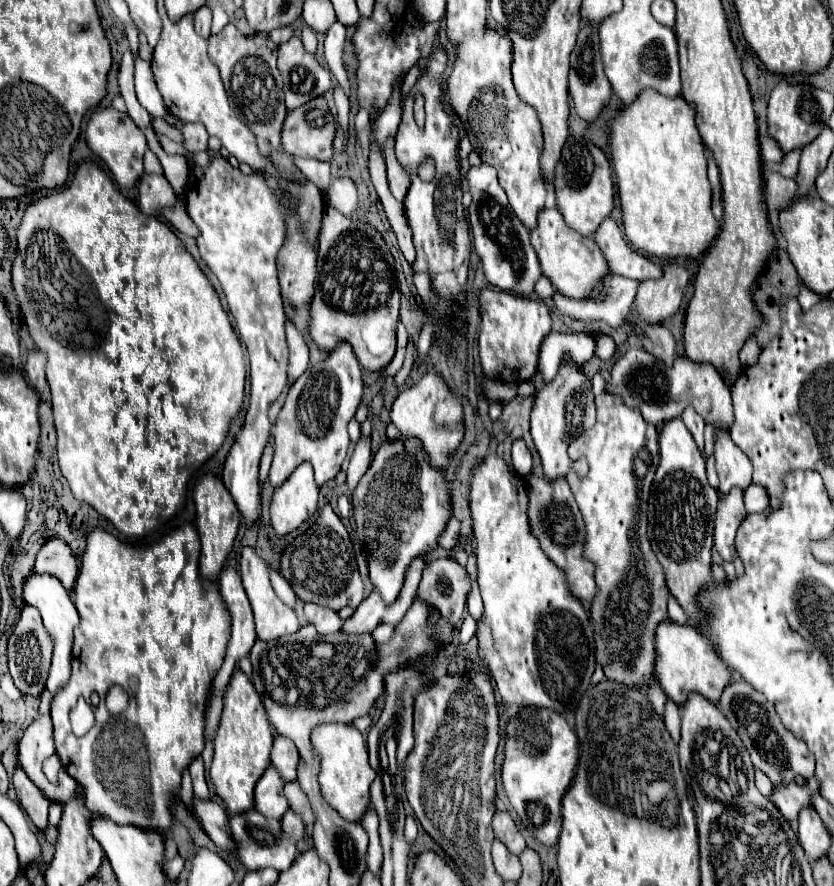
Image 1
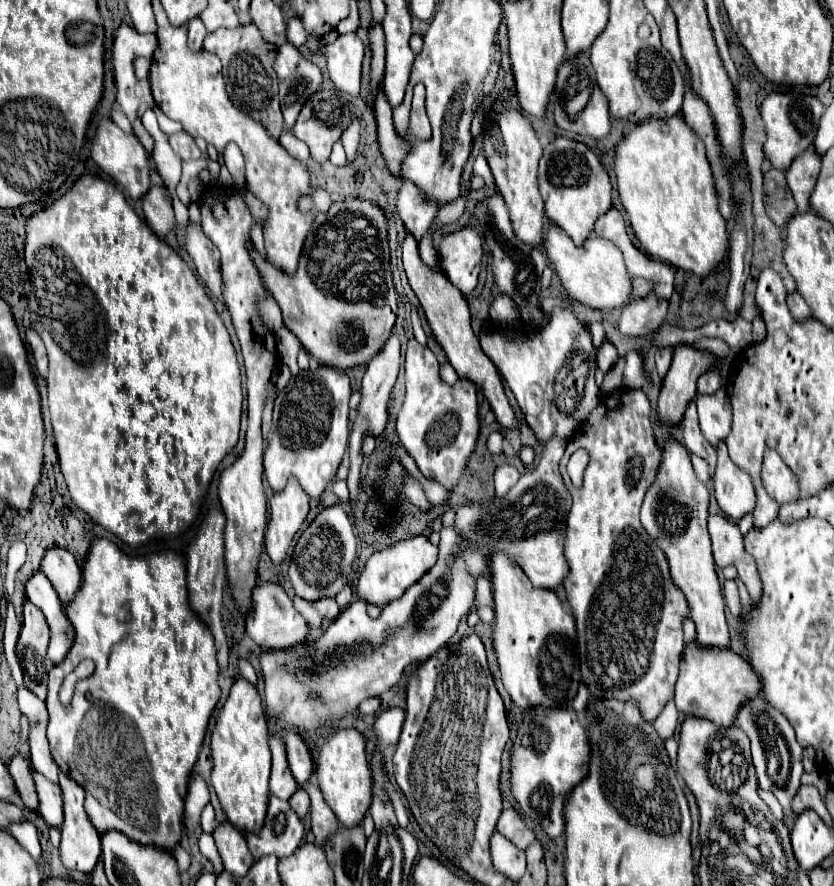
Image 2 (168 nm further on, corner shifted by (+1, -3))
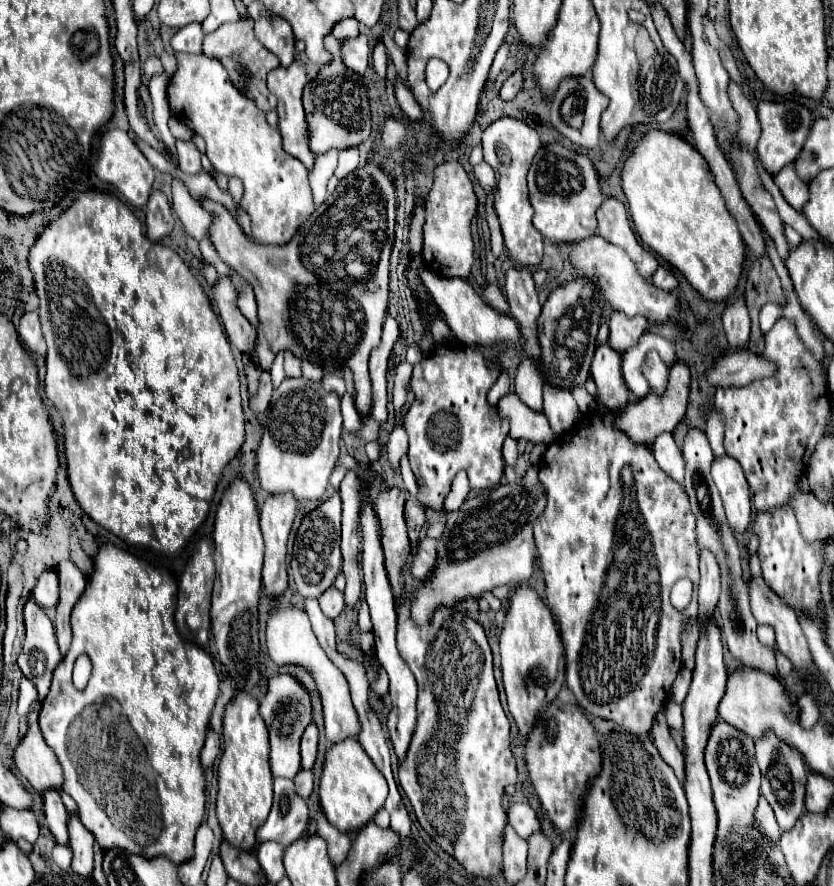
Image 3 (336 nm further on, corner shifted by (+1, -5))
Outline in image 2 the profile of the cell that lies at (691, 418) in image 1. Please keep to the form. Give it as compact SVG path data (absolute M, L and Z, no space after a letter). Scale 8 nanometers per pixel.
M696 401L688 403L684 419L682 419L682 431L684 431L684 445L688 447L690 453L702 457L708 461L710 471L714 471L716 465L716 449L702 437L700 425L698 425L698 411L696 411Z

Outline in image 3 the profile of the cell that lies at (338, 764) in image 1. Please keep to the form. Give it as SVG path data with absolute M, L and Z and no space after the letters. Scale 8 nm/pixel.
M348 737L328 749L320 779L320 805L334 827L338 827L344 833L360 831L382 809L386 795L388 785L382 773L372 765L364 749L360 749L356 737Z

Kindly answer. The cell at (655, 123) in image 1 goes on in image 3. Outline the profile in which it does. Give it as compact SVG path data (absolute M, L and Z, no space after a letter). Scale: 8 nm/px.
M650 131L648 135L644 135L638 141L634 153L624 163L622 189L630 205L636 233L650 251L676 267L688 279L688 283L708 301L726 301L736 291L744 267L746 245L740 237L736 219L724 205L708 163L684 137L664 131Z

